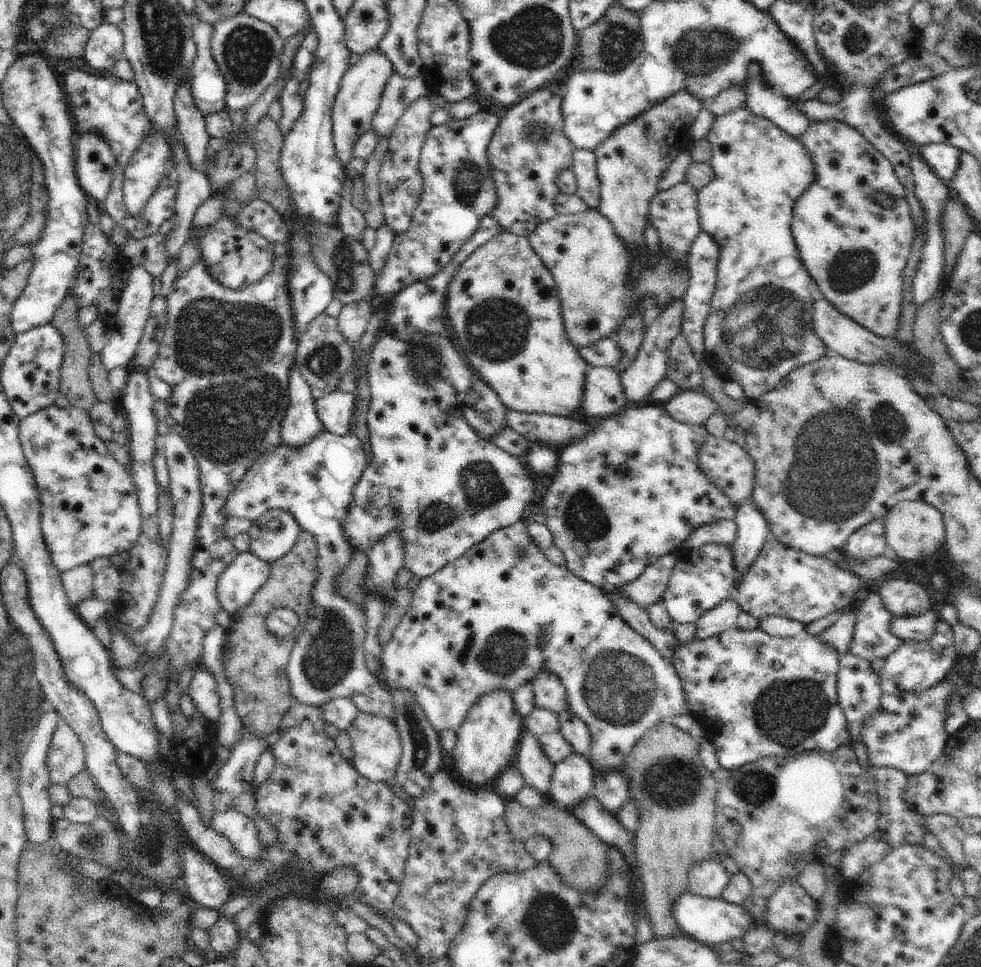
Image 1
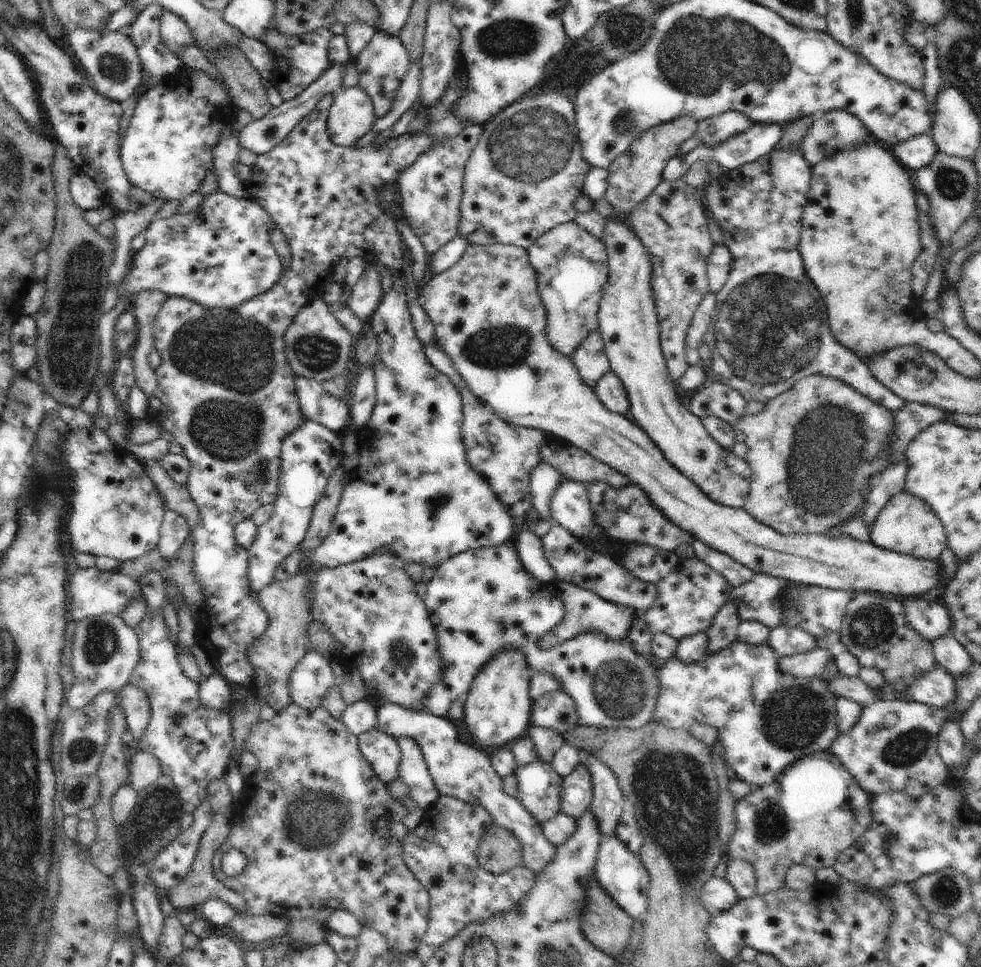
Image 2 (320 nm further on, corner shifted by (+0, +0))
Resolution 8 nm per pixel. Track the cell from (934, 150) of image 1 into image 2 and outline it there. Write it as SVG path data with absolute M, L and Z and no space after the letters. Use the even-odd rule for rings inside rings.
M930 133L907 138L892 147L892 154L896 157L896 160L910 173L930 164L937 152Z

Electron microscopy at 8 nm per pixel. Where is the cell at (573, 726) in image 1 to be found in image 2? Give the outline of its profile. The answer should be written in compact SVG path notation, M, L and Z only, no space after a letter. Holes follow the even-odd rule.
M582 753L593 778L593 799L587 808L598 822L601 840L615 836L620 815L627 807L626 797L621 791L617 776L601 760L588 753Z

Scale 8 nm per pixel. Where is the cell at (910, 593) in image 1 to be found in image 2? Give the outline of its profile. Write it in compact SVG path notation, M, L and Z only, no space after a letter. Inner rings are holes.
M910 597L906 601L907 623L931 643L950 634L953 620L945 605L927 601L922 597Z

